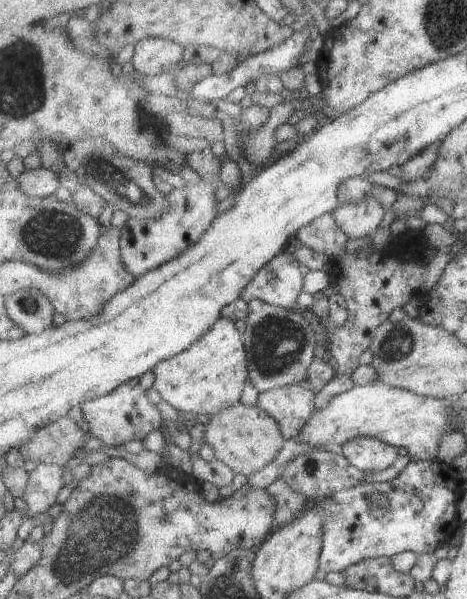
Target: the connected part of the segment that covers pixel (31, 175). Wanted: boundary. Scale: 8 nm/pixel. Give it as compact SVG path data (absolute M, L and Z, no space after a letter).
M44 165L26 170L18 179L18 190L37 198L55 196L61 185L60 174Z

